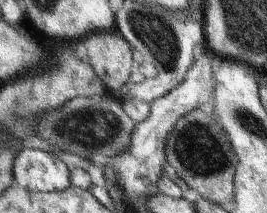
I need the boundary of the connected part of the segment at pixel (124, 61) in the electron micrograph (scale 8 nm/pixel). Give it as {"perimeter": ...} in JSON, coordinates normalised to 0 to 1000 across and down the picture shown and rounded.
{"perimeter":[[[434,146],[337,160],[296,192],[285,244],[352,324],[404,418],[472,408],[487,347],[513,324],[491,207]]]}

